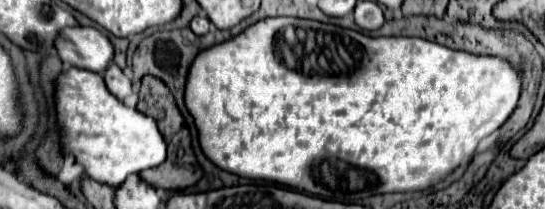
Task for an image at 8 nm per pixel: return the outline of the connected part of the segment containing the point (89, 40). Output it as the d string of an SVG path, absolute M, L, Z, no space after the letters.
M95 27L63 29L55 45L63 61L93 73L103 73L115 55L111 41Z

